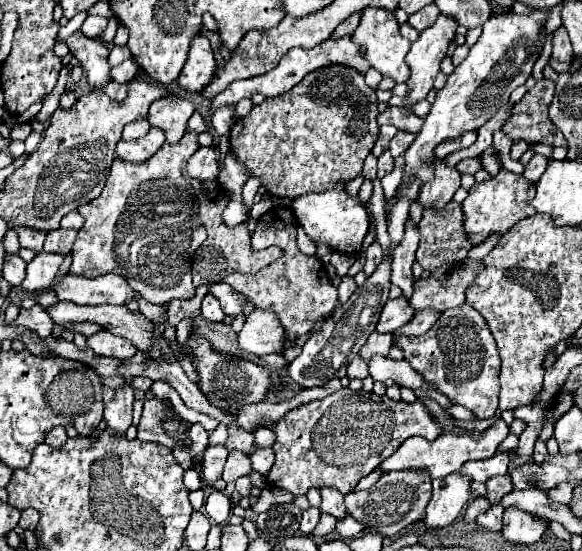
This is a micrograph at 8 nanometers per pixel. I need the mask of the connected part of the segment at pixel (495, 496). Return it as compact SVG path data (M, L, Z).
M503 474L503 476L493 476L487 480L487 500L491 504L499 504L501 496L511 492L513 490L513 482L509 478L509 474Z

